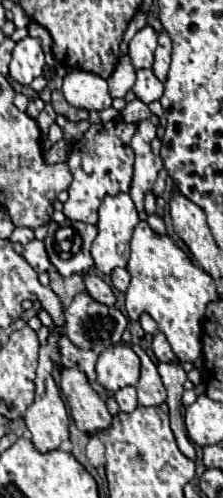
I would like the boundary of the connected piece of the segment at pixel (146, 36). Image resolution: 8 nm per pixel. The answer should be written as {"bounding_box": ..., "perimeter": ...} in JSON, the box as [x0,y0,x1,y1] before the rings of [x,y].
{"bounding_box":[128,26,156,70],"perimeter":[[[144,26],[136,32],[136,36],[128,44],[128,56],[136,70],[150,68],[154,62],[154,50],[156,50],[156,32],[152,26]]]}

